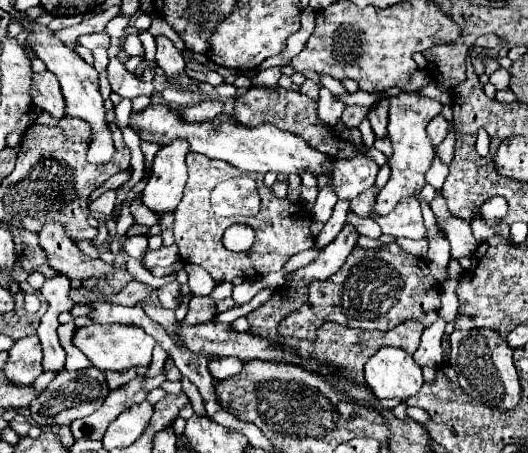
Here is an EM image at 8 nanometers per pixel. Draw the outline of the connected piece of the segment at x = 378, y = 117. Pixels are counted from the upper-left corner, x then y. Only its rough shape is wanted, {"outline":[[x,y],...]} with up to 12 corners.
{"outline":[[387,99],[371,107],[367,119],[377,137],[387,137]]}

